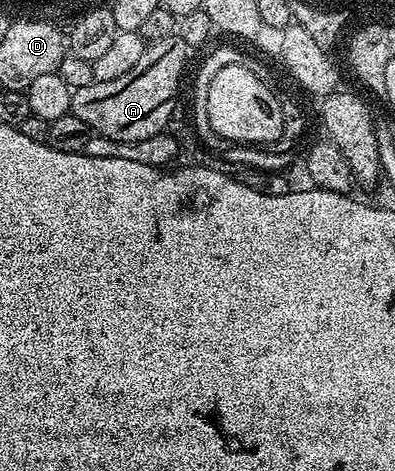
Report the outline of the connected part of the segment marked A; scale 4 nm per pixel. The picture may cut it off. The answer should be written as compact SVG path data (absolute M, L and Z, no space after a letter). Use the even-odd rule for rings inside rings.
M173 36L151 43L146 54L147 61L126 72L126 76L118 76L118 80L94 80L86 84L86 88L72 91L70 112L88 125L93 135L119 142L137 142L167 127L164 125L172 118L171 102L180 90L190 48L179 36Z

